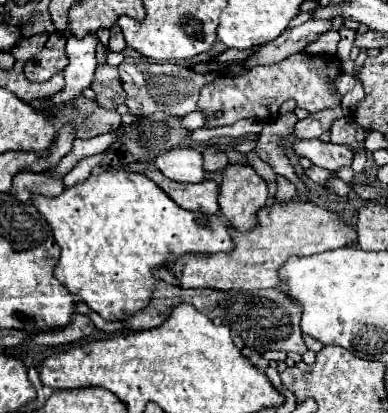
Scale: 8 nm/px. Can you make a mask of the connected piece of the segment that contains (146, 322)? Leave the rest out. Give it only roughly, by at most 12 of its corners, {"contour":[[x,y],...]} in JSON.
{"contour":[[160,282],[134,332],[192,304],[230,326],[250,360],[268,350],[304,354],[300,304],[282,288],[184,290]]}

